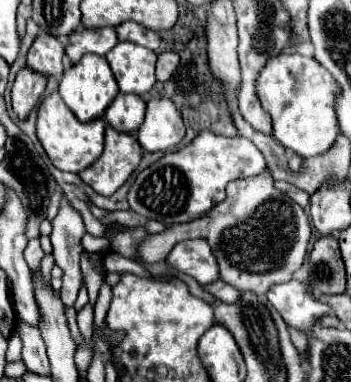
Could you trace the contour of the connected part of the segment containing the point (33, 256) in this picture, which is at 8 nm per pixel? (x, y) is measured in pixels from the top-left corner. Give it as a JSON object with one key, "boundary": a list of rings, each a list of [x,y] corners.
{"boundary":[[[35,237],[35,239],[31,239],[31,241],[27,243],[25,261],[29,263],[29,267],[31,267],[33,271],[39,273],[39,261],[41,261],[41,259],[43,259],[43,249],[41,249],[41,243],[39,243],[39,237]]]}

